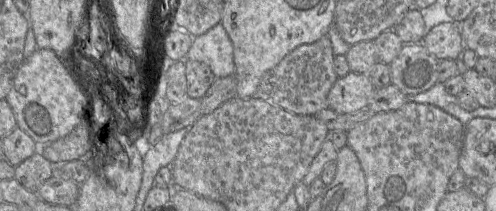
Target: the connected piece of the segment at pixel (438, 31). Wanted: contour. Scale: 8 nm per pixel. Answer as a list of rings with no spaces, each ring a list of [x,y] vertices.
[[[442,22],[430,29],[422,40],[429,53],[440,59],[460,59],[465,49],[459,23]]]

